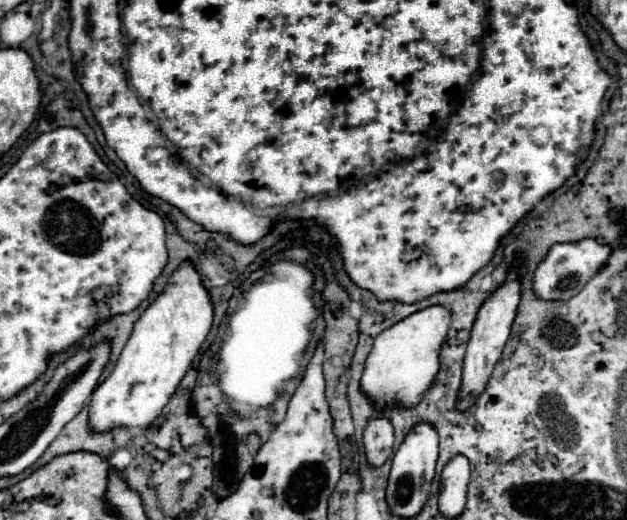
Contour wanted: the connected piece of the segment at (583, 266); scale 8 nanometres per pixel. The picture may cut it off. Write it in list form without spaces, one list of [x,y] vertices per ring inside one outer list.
[[[585,237],[573,243],[557,243],[549,249],[547,257],[535,269],[535,293],[539,293],[539,297],[543,299],[571,299],[587,285],[589,277],[593,277],[607,265],[609,257],[611,245],[601,245],[593,237]]]

